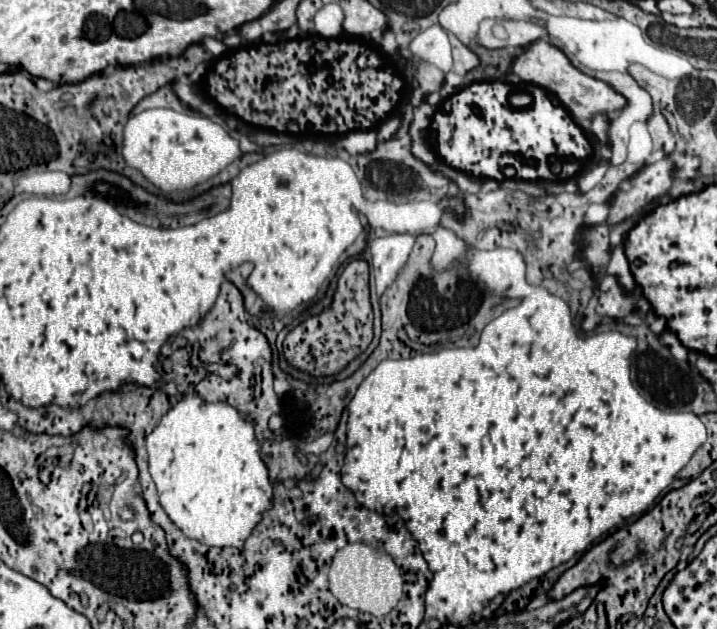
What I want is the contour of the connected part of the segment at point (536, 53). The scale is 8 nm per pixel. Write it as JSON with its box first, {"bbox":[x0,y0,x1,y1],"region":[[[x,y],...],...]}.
{"bbox":[510,40,626,120],"region":[[[536,40],[530,46],[526,46],[524,52],[512,60],[510,72],[516,74],[524,82],[538,84],[538,86],[550,90],[552,94],[556,94],[556,98],[566,106],[566,110],[574,118],[580,118],[580,120],[592,118],[596,112],[616,112],[616,110],[624,108],[624,104],[626,104],[624,96],[620,96],[616,90],[612,90],[606,82],[600,82],[596,78],[582,74],[578,68],[574,68],[570,64],[570,60],[564,56],[562,50],[558,50],[556,46],[552,46],[546,40]]]}

